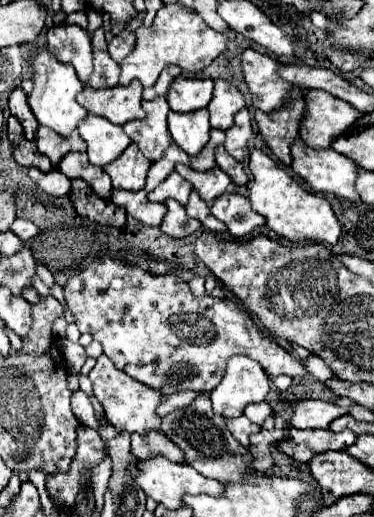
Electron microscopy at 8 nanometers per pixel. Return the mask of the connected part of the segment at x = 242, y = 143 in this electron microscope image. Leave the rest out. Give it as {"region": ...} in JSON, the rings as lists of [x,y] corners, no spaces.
{"region":[[[240,109],[240,111],[234,115],[234,125],[226,131],[224,149],[226,149],[236,161],[244,161],[246,143],[248,143],[250,135],[252,135],[250,113],[248,113],[248,109]]]}

